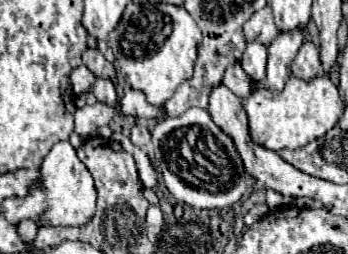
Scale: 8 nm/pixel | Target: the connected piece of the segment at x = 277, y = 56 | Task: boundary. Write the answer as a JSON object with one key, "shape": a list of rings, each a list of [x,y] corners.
{"shape":[[[293,29],[293,33],[277,33],[277,37],[269,45],[269,61],[267,61],[267,79],[265,83],[273,91],[281,91],[285,81],[291,75],[291,61],[297,55],[297,49],[307,39],[305,29]]]}

